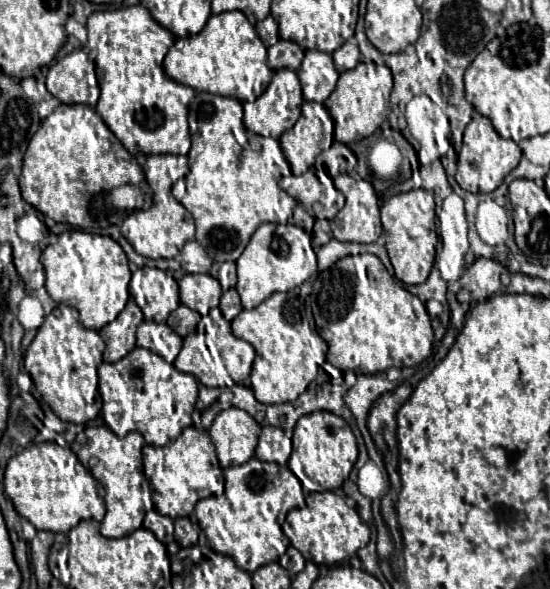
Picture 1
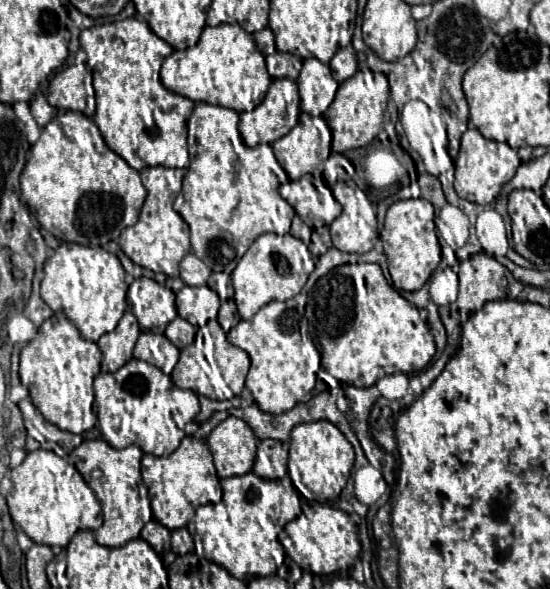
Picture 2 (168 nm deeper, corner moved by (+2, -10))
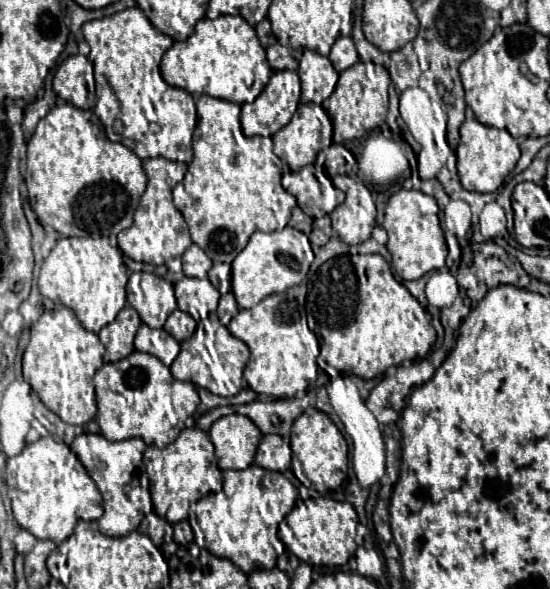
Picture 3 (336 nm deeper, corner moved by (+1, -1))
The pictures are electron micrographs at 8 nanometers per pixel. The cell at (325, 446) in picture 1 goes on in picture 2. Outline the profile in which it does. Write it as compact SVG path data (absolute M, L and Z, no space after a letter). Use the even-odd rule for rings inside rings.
M329 420L297 424L289 440L288 475L299 494L309 501L333 502L345 488L355 462L355 452L341 430Z

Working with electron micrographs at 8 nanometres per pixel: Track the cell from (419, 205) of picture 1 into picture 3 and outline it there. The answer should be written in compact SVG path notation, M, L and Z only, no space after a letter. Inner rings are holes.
M402 189L394 193L386 205L386 217L384 217L382 226L388 233L386 247L392 255L394 271L402 279L420 279L428 271L444 267L448 247L444 241L442 227L440 227L438 205L434 197L422 191L416 191L416 189L410 189L410 191Z

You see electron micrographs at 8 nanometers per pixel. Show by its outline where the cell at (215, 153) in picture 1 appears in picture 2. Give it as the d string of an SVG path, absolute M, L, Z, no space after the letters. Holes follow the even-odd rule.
M199 102L187 121L187 144L190 164L187 174L183 178L181 194L183 198L177 198L174 202L174 210L185 218L185 222L191 228L191 250L197 258L201 258L213 272L227 272L231 274L241 260L241 256L247 252L247 248L253 244L253 240L259 234L275 232L285 235L289 232L295 210L286 200L279 196L279 180L281 183L288 179L286 172L277 162L275 157L275 168L271 170L269 162L269 144L259 144L256 147L248 147L242 141L244 151L237 151L234 146L234 132L238 129L239 114L231 108L215 106ZM237 200L245 200L245 210L237 210Z

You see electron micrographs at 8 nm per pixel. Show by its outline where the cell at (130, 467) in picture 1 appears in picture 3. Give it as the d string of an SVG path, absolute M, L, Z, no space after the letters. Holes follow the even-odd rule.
M82 433L70 447L102 493L104 515L98 519L100 531L110 537L124 537L136 531L140 521L153 511L150 482L142 463L146 443L138 437L126 441L108 441L102 435Z

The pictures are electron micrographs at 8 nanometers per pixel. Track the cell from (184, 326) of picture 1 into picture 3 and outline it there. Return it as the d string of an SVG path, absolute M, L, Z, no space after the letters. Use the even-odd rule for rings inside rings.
M176 309L176 311L168 317L164 329L166 329L170 335L174 335L174 339L184 341L184 339L188 339L188 337L194 333L196 321L194 321L190 315L186 315L184 311Z

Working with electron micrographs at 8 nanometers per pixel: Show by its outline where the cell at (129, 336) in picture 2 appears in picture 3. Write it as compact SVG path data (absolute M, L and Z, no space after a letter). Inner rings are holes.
M126 305L118 313L114 323L106 325L98 333L102 345L106 347L106 353L104 353L106 363L116 363L134 351L134 335L140 325L142 325L142 321L140 321L138 313L134 311L134 307Z

